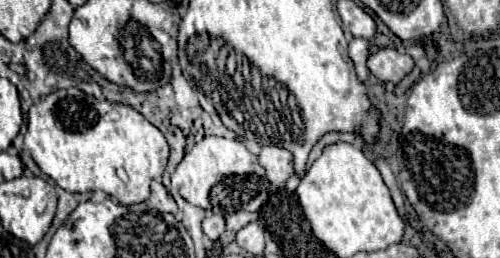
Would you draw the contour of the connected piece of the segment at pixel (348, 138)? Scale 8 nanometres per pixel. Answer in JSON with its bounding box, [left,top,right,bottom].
[307,134,355,168]

